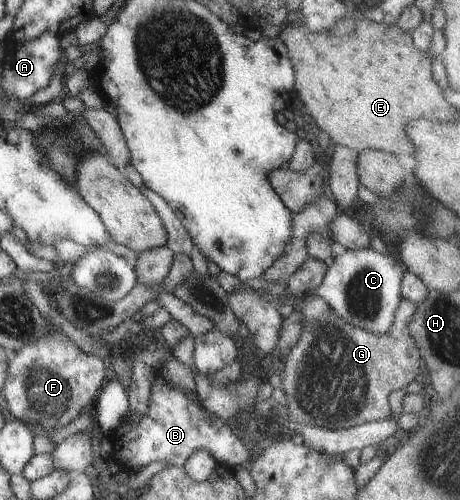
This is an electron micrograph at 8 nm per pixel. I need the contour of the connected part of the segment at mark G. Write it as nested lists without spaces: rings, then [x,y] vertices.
[[[257,276],[244,286],[259,292],[264,299],[276,305],[288,301],[299,312],[302,330],[277,364],[281,372],[280,388],[285,398],[284,415],[287,418],[307,426],[343,430],[393,416],[387,402],[389,392],[404,388],[422,372],[423,367],[415,340],[409,334],[409,322],[415,312],[412,302],[400,297],[389,332],[375,336],[341,320],[321,298],[313,296],[313,292],[293,296],[287,292],[287,280],[275,280],[269,284]]]

